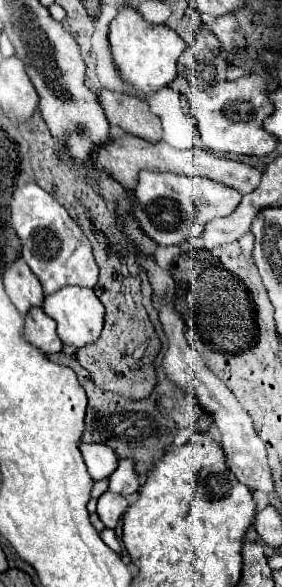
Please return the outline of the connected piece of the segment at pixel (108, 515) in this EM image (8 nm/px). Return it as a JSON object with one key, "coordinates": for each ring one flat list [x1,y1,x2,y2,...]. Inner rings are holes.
{"coordinates":[[105,492,101,498,99,498,99,504,97,504,97,514,101,518,101,522,107,526,107,528,115,528,119,518,125,514,129,502,125,496,121,494,115,494,115,492]]}

